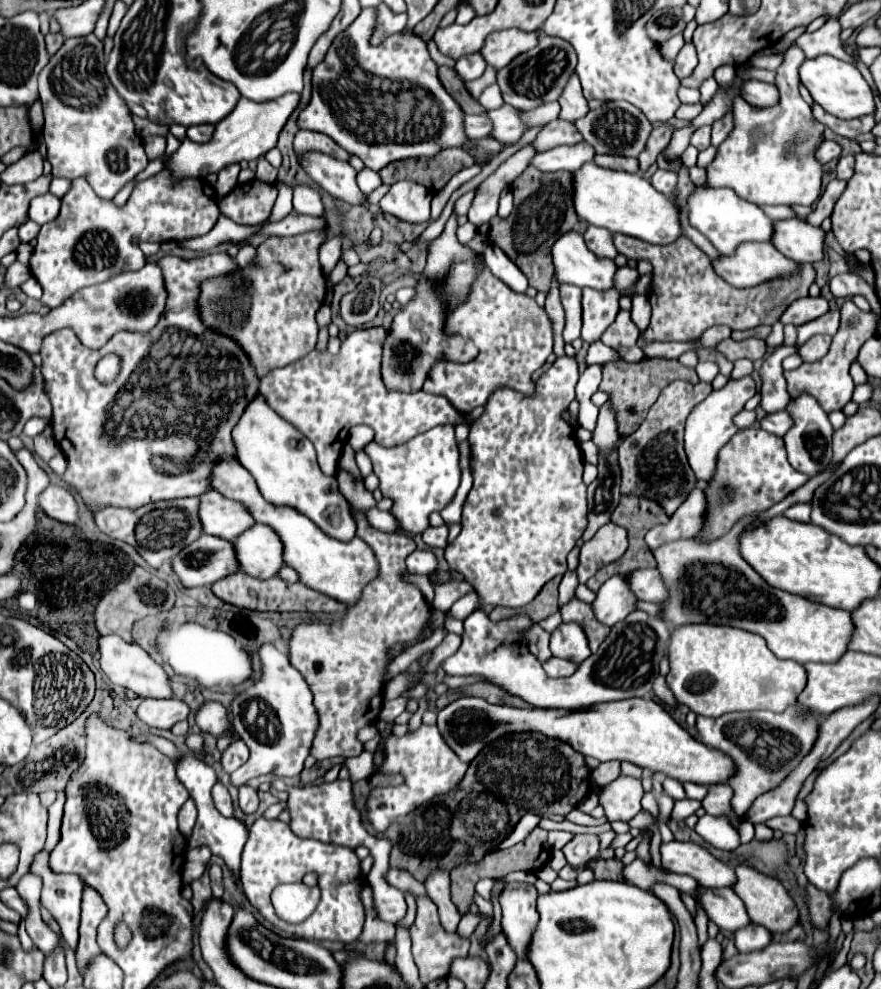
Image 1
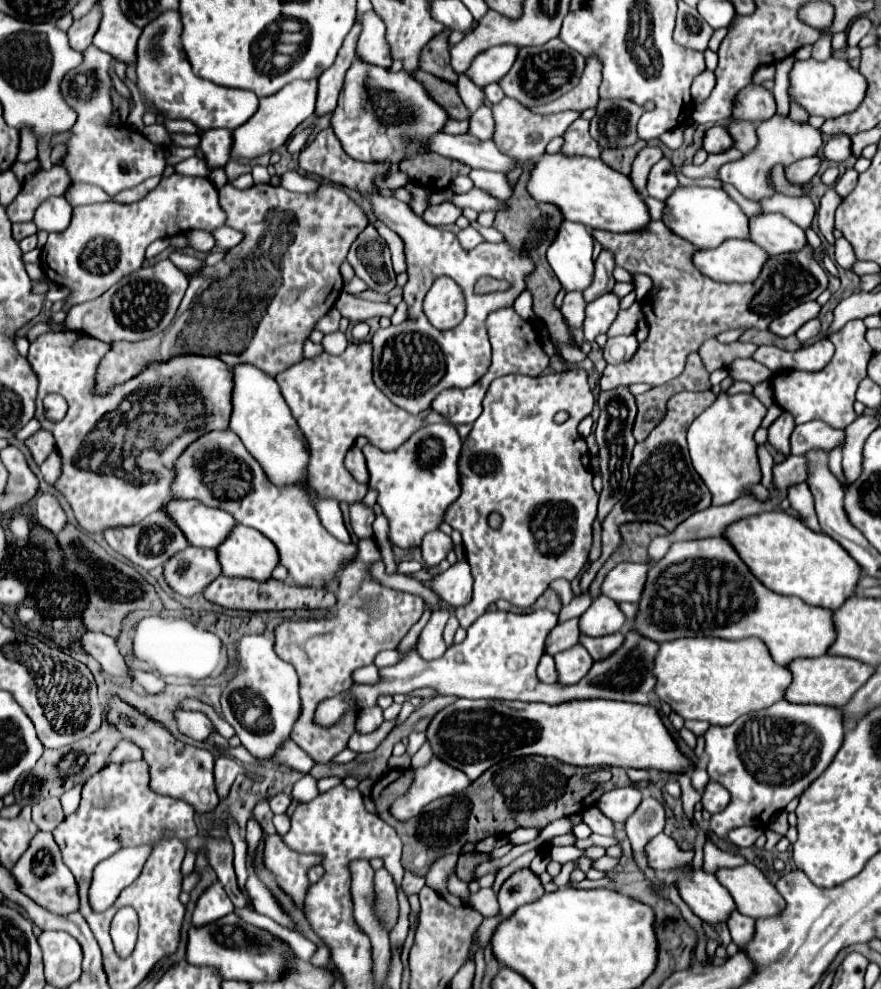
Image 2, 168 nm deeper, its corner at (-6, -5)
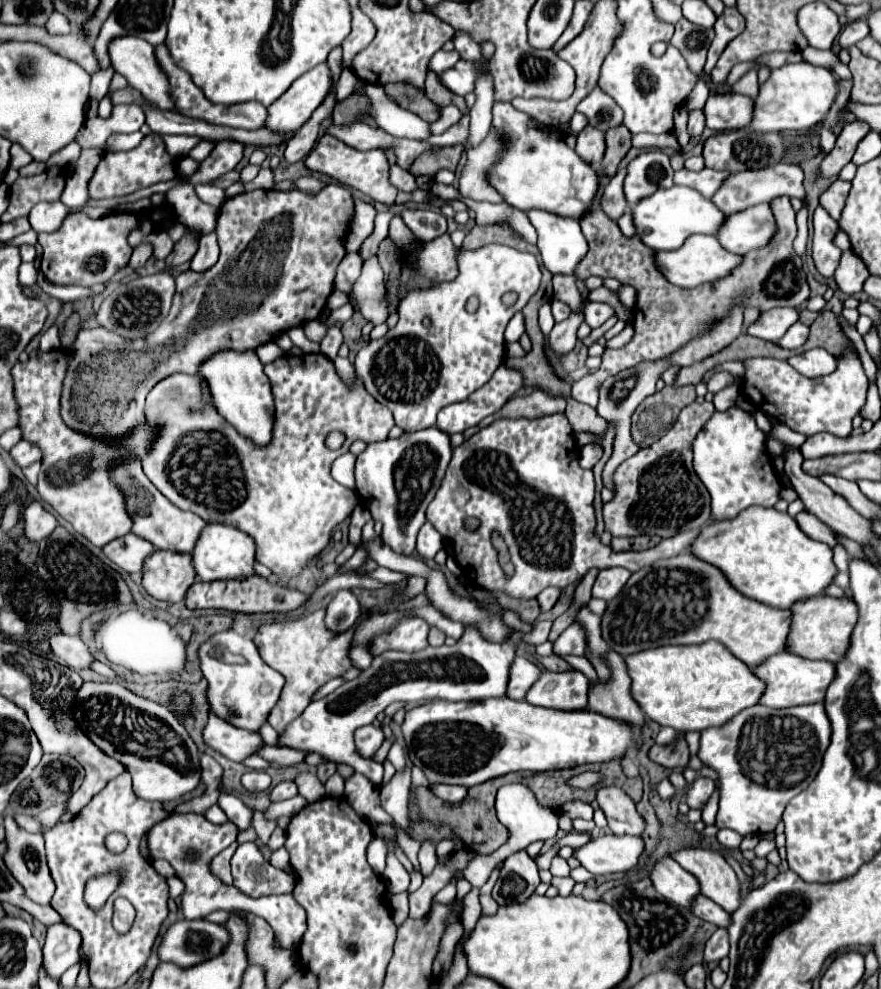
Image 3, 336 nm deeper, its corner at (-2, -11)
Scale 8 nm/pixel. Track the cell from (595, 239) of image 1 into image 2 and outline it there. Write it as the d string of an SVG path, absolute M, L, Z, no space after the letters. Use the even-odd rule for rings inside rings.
M607 248L601 250L597 262L595 262L595 278L593 284L589 288L585 288L583 296L585 300L595 300L597 296L601 296L603 292L611 292L615 278L613 278L613 268L615 268L615 260L613 260L613 252L609 252Z

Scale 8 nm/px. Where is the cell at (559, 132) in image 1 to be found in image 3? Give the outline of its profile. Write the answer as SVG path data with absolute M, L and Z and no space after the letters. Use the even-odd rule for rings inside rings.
M587 126L579 136L577 136L577 146L575 152L591 166L599 166L605 154L605 134L599 128Z

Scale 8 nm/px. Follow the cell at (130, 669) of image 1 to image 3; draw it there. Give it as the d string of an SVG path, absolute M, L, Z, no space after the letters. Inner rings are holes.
M53 634L49 636L47 642L51 648L51 654L69 668L89 668L89 664L93 662L87 646L81 642L79 636Z

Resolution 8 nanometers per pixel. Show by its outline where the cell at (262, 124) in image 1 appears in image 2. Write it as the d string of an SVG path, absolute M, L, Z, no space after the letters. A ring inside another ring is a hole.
M297 80L285 88L281 88L277 94L259 98L257 112L239 128L233 130L233 148L231 158L233 160L255 160L263 154L271 154L277 148L281 148L291 132L315 112L315 98L317 98L317 80Z

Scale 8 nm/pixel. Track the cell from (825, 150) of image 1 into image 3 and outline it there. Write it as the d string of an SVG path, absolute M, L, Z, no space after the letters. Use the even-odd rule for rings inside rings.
M775 164L771 168L763 168L763 170L745 170L745 172L737 172L725 178L725 182L721 184L721 188L713 194L711 202L723 212L723 214L733 214L737 210L743 210L747 206L753 204L761 204L761 202L771 202L773 198L785 194L791 198L805 198L805 188L803 188L803 170L797 164Z

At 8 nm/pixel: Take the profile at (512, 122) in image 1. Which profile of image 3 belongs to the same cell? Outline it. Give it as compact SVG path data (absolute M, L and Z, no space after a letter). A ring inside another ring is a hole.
M463 116L455 126L451 126L451 128L445 130L443 134L439 134L439 136L429 136L429 138L425 138L423 142L431 144L431 146L453 146L453 144L457 144L457 142L465 144L467 128L469 128L469 116Z

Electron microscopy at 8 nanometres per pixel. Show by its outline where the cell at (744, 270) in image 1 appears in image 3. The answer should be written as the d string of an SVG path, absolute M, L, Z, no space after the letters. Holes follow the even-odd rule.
M693 234L683 242L679 250L671 252L659 252L655 254L655 264L657 270L675 286L679 288L695 288L705 282L713 282L725 274L729 274L737 264L741 262L741 256L729 254L723 250L723 246L717 242L715 236L705 236L705 234Z

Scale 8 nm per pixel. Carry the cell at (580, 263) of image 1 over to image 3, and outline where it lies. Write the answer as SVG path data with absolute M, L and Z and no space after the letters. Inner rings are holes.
M527 210L535 226L543 264L551 274L573 274L577 262L587 254L587 240L575 218L563 218L547 210Z

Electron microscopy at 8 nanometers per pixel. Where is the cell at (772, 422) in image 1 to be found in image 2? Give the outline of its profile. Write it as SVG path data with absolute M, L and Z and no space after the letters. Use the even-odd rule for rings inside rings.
M817 420L805 422L795 426L791 434L791 454L805 454L809 452L809 448L833 450L843 440L845 440L843 430L833 430L827 424L821 424Z

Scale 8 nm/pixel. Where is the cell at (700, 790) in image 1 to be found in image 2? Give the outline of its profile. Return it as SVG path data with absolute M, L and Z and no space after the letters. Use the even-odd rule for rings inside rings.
M698 767L694 768L691 775L692 786L697 791L702 793L708 782L709 782L709 776L707 774L707 771L705 769L701 769Z

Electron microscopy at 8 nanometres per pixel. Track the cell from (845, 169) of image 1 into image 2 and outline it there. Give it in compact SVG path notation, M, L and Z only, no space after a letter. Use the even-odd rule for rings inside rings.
M851 168L851 170L847 170L843 176L839 176L837 178L837 182L835 182L835 190L837 192L841 192L841 196L845 198L853 188L855 188L855 184L857 184L857 178L859 178L859 172L855 170L855 168Z

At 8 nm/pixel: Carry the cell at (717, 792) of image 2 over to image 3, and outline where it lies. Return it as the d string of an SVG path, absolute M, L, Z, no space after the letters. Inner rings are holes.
M699 776L691 786L687 786L685 802L689 804L689 808L703 808L709 796L713 794L713 790L715 790L715 782L711 778Z

